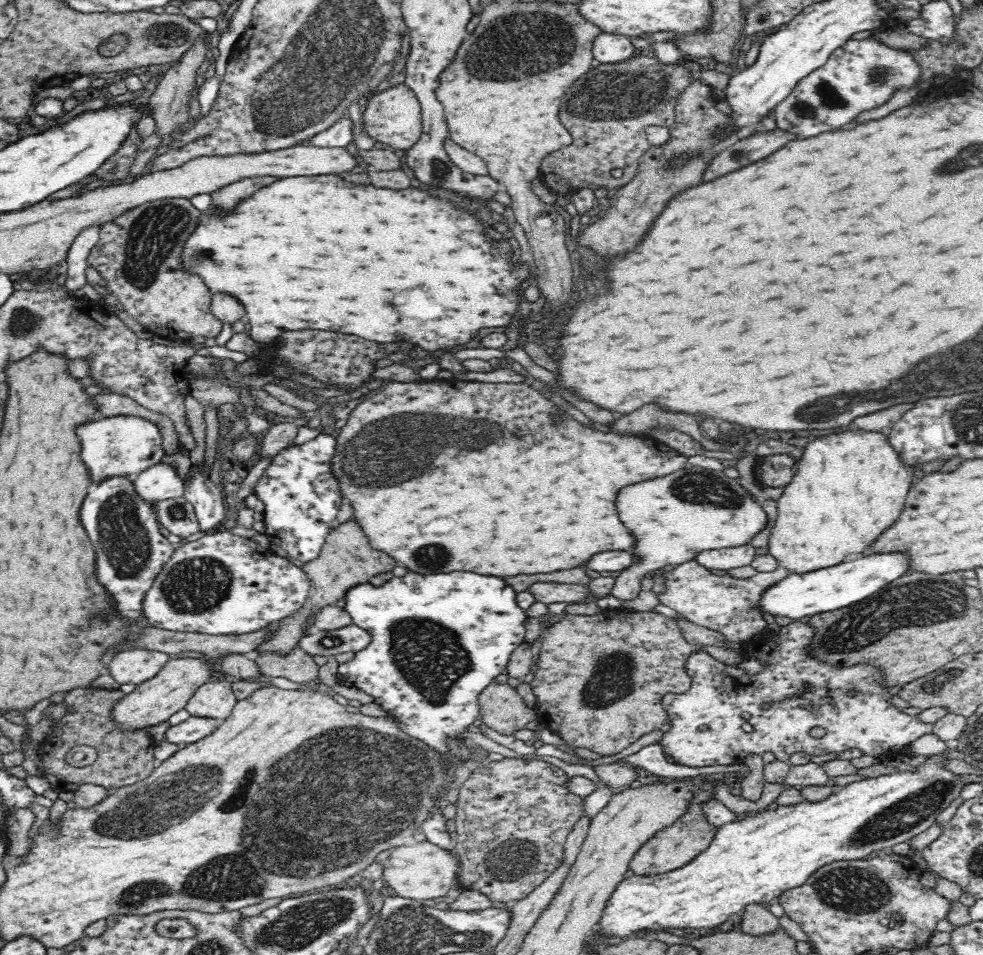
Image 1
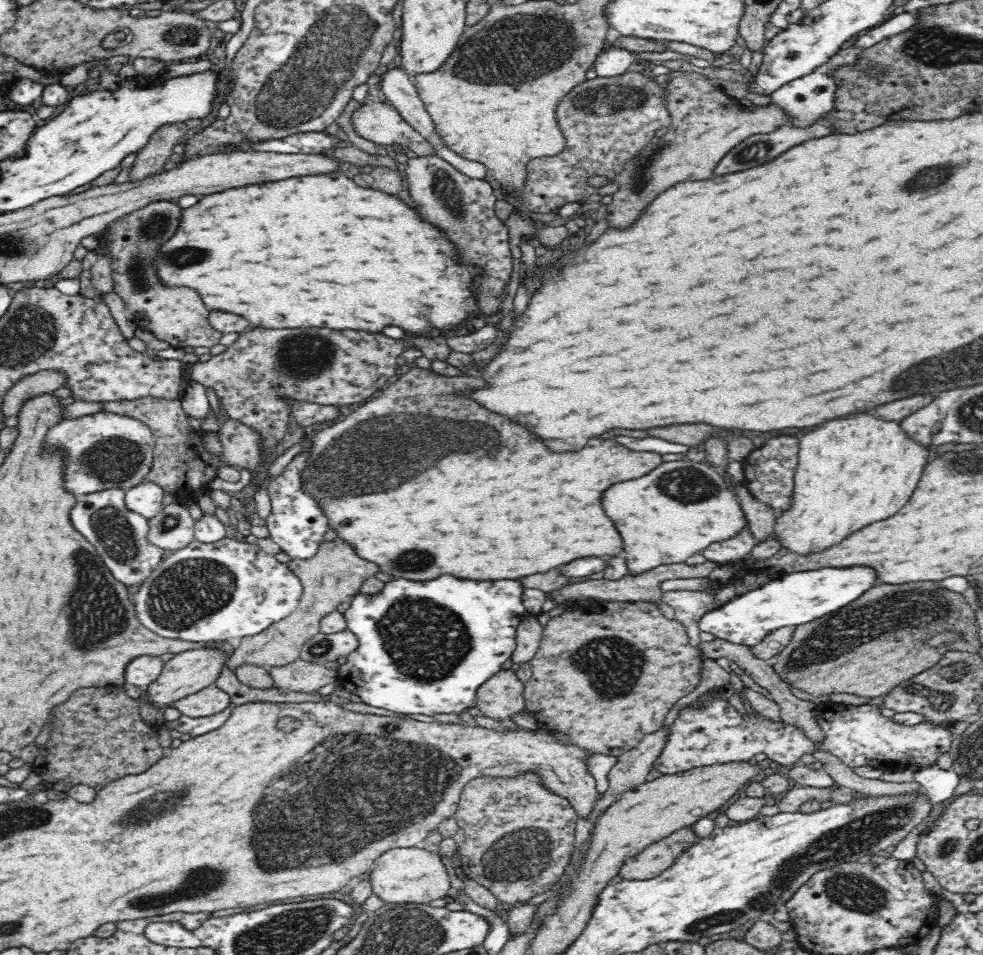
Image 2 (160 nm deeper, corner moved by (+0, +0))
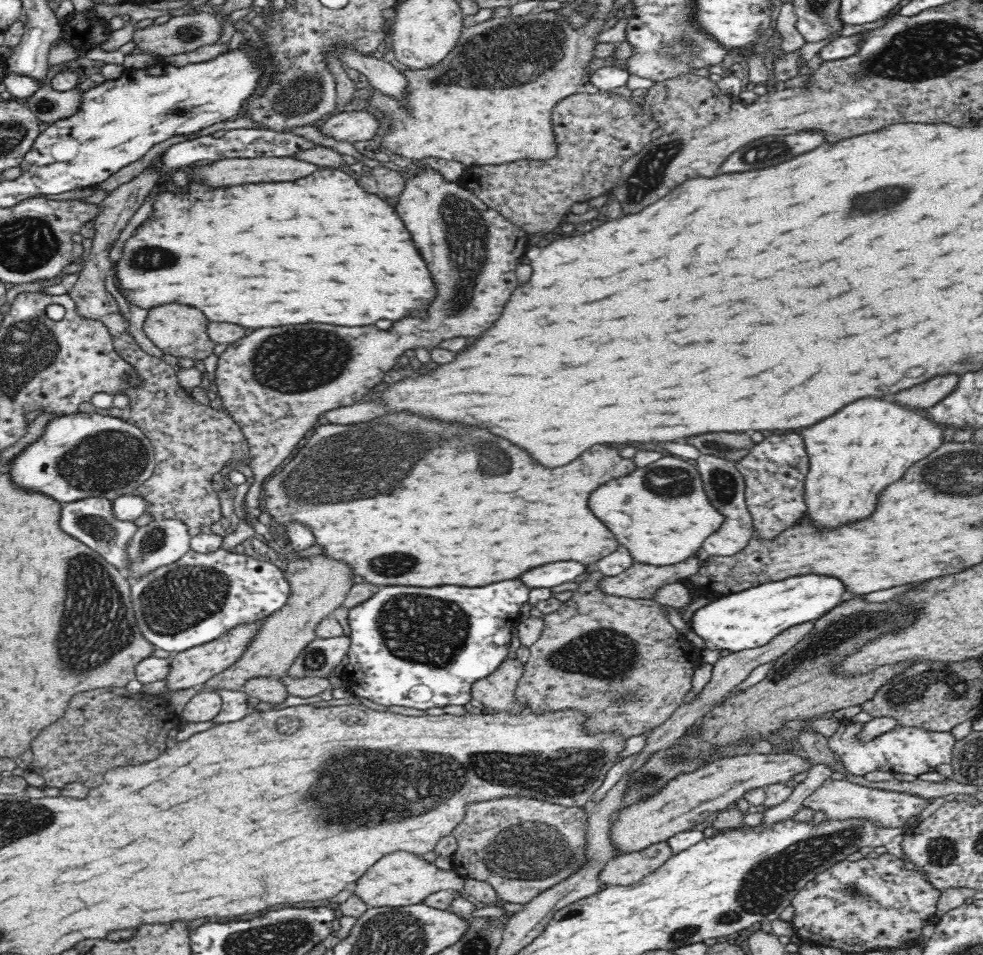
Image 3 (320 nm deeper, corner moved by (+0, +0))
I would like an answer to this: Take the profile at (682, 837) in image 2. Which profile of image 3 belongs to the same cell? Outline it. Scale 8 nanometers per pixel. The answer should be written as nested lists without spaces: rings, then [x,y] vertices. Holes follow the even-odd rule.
[[[666,841],[650,845],[644,850],[615,855],[600,868],[598,881],[600,885],[608,887],[634,884],[660,868],[671,856],[672,850]]]

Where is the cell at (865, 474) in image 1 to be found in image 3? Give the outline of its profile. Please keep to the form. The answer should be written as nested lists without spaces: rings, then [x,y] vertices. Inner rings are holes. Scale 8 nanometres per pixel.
[[[862,398],[834,416],[802,428],[810,470],[805,480],[808,516],[816,526],[838,528],[868,518],[884,486],[902,478],[914,462],[926,458],[944,443],[944,428],[930,420],[927,409],[906,409],[882,398]]]

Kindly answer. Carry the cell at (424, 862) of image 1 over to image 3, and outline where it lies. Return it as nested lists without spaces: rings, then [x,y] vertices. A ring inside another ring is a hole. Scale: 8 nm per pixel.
[[[394,852],[378,860],[370,872],[366,872],[366,876],[362,876],[350,890],[354,890],[352,894],[370,907],[403,907],[420,904],[426,896],[438,890],[461,890],[464,883],[465,879],[452,868],[442,870],[435,863],[428,863],[414,854]]]

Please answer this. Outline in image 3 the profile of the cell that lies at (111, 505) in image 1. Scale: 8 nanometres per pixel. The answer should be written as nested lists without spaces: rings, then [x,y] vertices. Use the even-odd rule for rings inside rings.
[[[86,497],[74,502],[62,503],[60,510],[60,528],[74,536],[74,539],[86,544],[106,562],[113,564],[119,570],[126,568],[128,564],[127,543],[137,532],[133,522],[121,522],[112,515],[112,502],[102,497]]]

